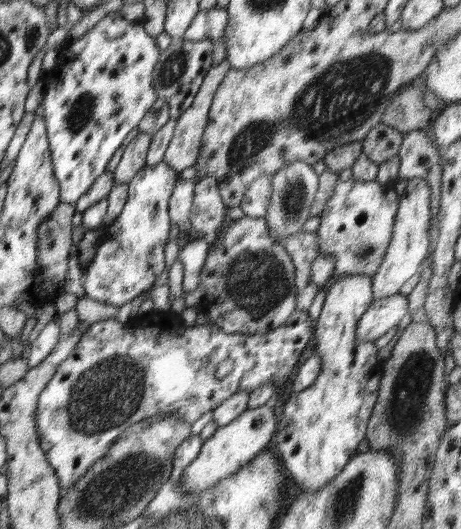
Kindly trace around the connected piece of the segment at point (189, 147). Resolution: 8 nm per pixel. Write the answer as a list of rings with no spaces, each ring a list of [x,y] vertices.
[[[227,58],[209,69],[203,78],[202,84],[199,86],[192,104],[176,119],[176,126],[173,137],[167,146],[162,161],[167,163],[175,172],[180,173],[185,169],[195,165],[199,148],[202,146],[202,135],[208,122],[208,113],[214,100],[215,92],[219,84],[223,81],[225,75],[230,70],[230,63]]]

